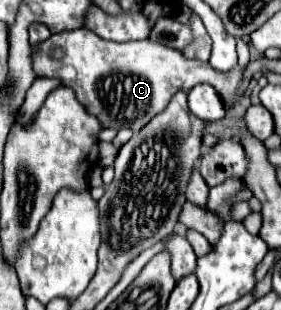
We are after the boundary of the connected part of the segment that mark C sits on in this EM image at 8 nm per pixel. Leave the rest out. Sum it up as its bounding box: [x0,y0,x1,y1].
[31,27,243,133]

